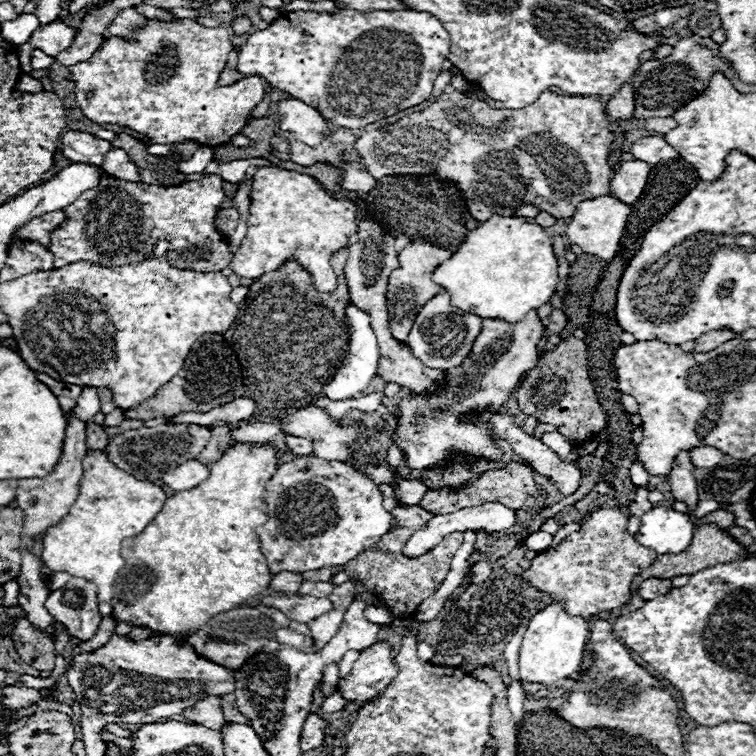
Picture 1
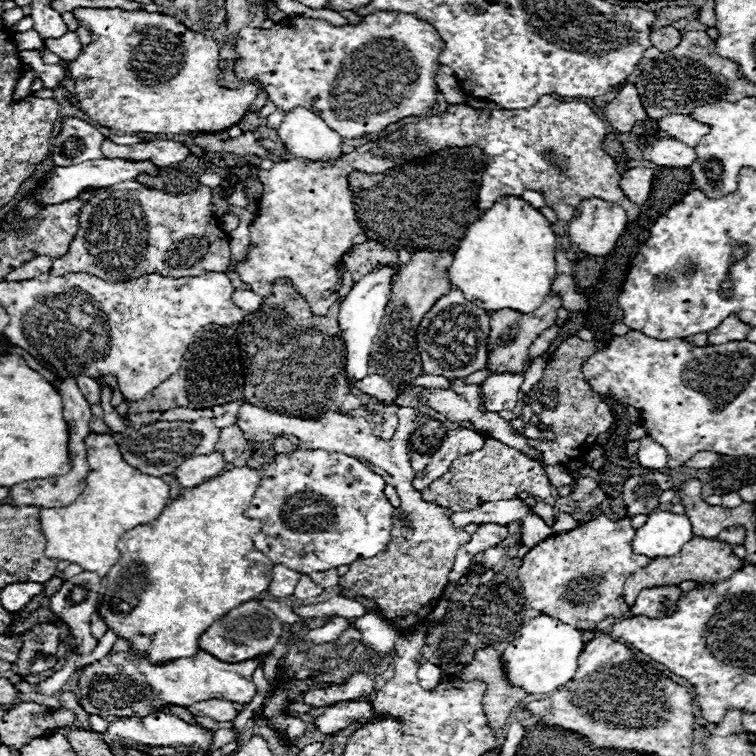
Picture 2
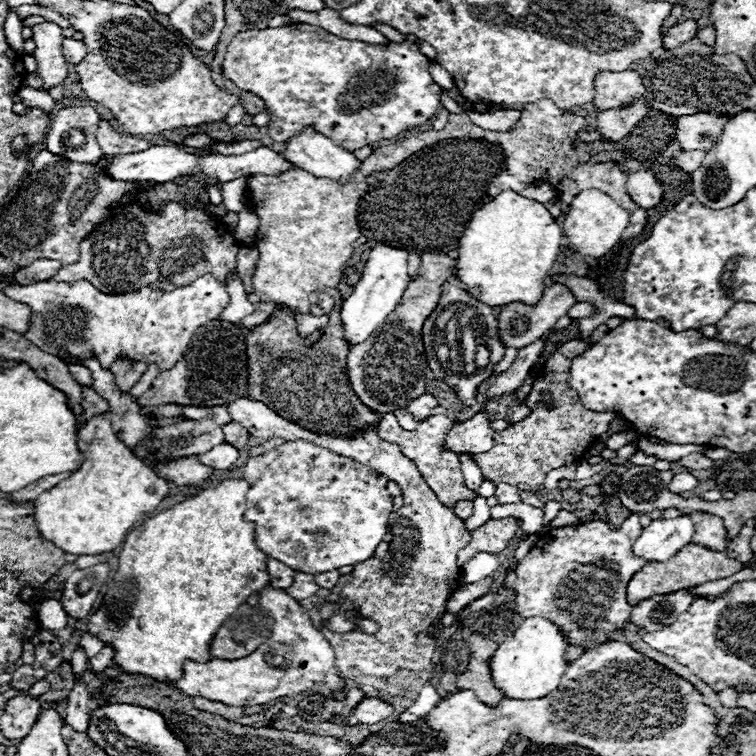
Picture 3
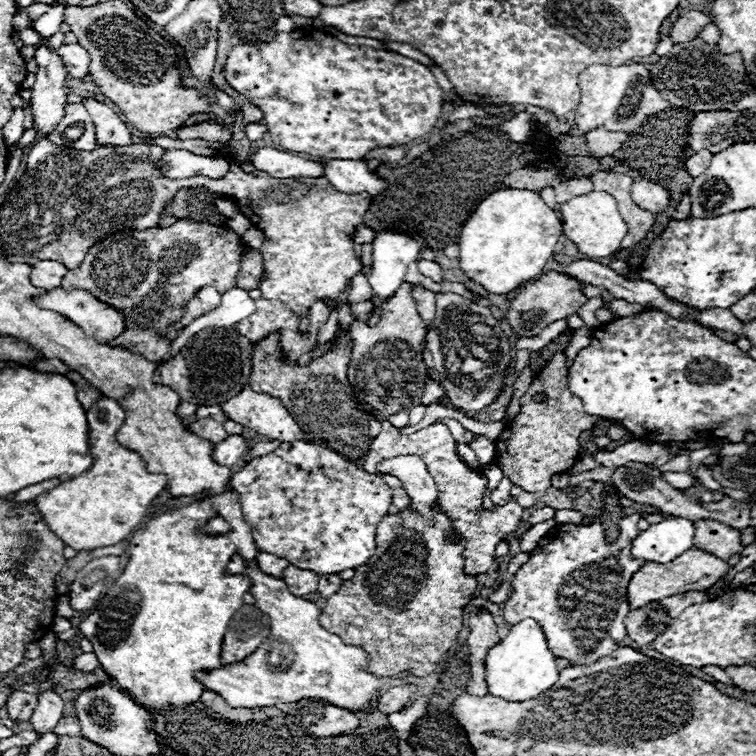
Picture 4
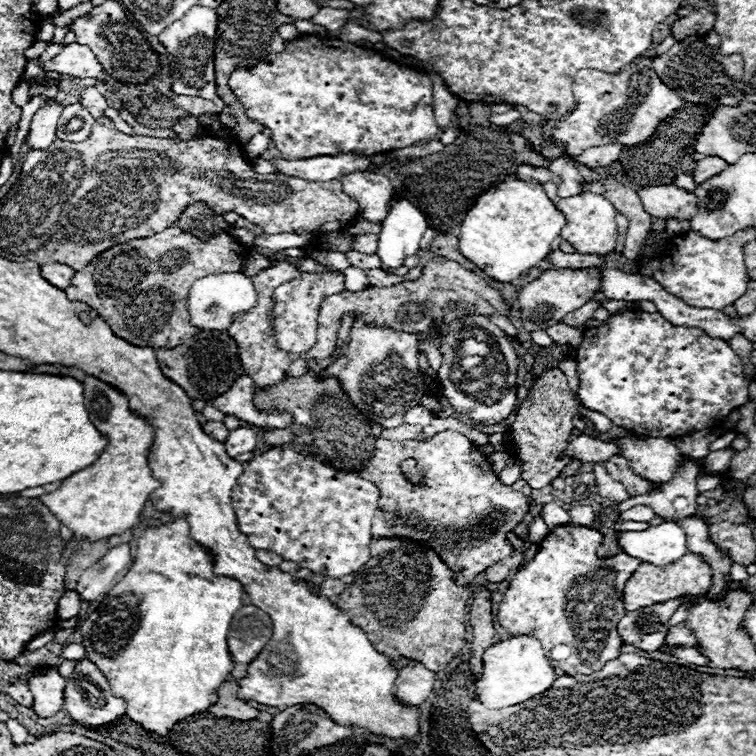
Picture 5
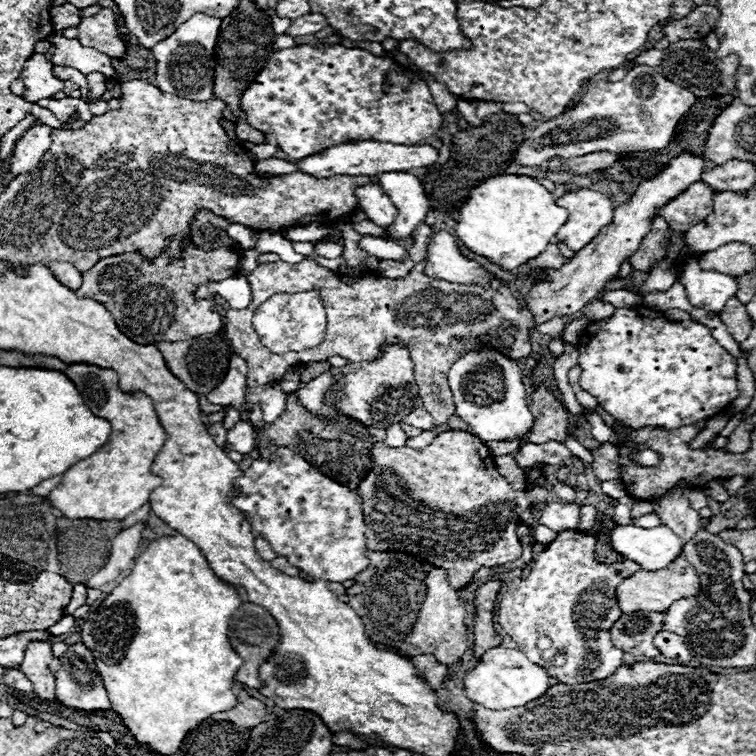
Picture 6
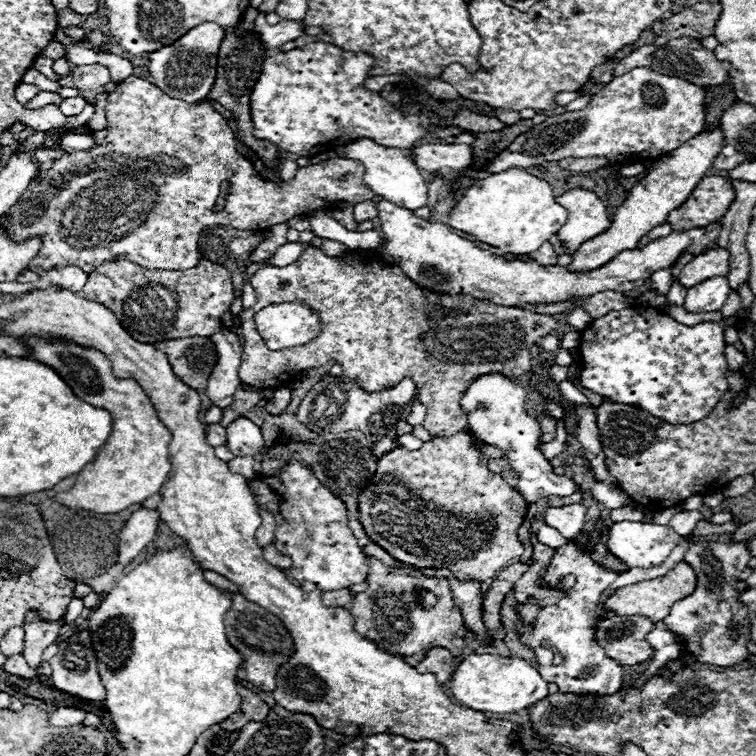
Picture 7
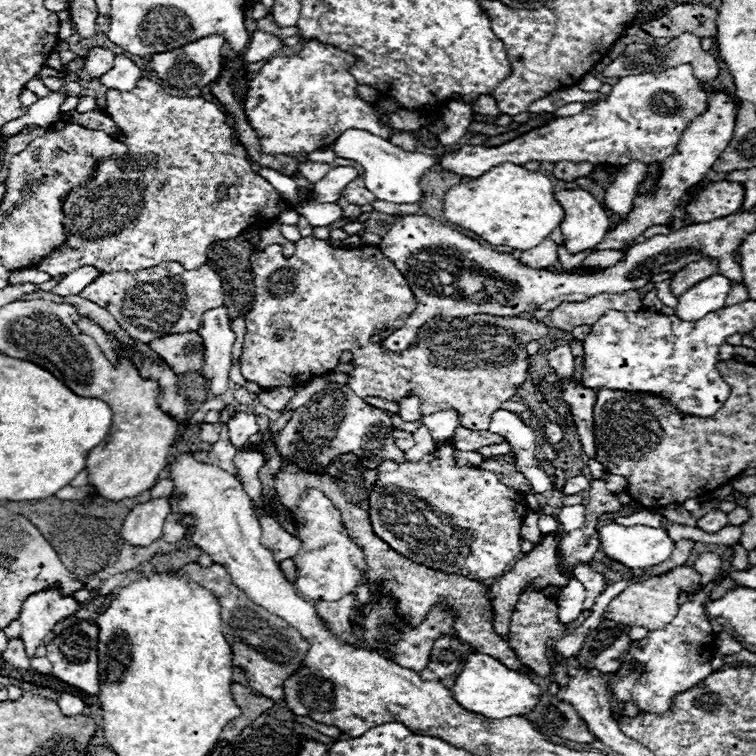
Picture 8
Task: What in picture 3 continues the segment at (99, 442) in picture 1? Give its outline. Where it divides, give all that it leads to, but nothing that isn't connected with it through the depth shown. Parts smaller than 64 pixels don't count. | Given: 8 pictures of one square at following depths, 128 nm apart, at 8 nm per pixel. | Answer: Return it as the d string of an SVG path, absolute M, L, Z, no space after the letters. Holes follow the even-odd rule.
M82 386L82 398L84 398L84 402L82 402L84 420L90 420L92 416L102 414L102 412L108 410L108 402L100 394L96 394L92 388L88 388L88 386Z

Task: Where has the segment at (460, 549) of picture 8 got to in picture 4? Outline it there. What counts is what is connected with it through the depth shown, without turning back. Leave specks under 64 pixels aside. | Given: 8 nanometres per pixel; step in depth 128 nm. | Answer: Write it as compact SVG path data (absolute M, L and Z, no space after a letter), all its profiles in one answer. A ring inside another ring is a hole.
M384 420L380 434L372 440L370 452L368 452L362 468L368 470L370 474L380 474L376 470L376 464L382 462L384 458L394 458L400 454L418 454L424 460L424 464L428 466L428 472L432 474L432 478L438 486L436 504L438 504L440 512L444 512L450 518L454 532L460 534L464 540L462 558L464 558L466 574L468 576L486 574L494 564L494 550L496 550L498 542L506 540L506 536L516 530L518 522L522 520L524 508L514 498L510 498L504 506L494 506L494 510L484 508L482 498L484 498L486 486L488 486L488 480L482 472L472 470L458 456L456 440L446 424L432 424L432 426L422 428L410 436L402 436L390 422ZM380 474L384 478L384 482L388 482L390 490L392 490L392 504L388 508L388 514L398 514L402 510L408 510L412 506L410 496L406 494L402 482L396 476L388 476L388 474Z

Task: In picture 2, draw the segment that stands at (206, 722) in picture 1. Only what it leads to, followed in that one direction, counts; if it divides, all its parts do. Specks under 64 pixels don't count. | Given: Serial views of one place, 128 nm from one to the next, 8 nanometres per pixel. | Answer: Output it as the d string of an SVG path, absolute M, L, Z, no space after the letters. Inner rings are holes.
M204 700L190 706L190 712L194 716L208 716L218 722L230 722L238 716L234 704L230 700Z

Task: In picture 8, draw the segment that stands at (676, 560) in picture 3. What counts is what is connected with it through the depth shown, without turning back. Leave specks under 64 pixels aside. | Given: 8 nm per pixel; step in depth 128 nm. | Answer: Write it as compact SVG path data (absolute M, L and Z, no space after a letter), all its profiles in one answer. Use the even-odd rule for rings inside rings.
M678 566L662 576L652 576L646 578L638 584L628 586L624 592L620 592L604 610L604 618L606 620L614 620L620 624L628 624L628 626L642 626L646 630L656 630L666 626L668 622L674 620L676 612L678 612L678 596L680 592L686 594L694 594L700 590L700 574L694 568L688 566Z

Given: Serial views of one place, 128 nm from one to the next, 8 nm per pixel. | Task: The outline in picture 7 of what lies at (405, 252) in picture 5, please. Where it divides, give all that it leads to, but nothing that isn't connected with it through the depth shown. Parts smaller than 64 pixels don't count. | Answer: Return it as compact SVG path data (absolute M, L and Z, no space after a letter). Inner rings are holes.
M358 138L354 142L350 142L348 146L340 148L338 154L342 158L350 158L350 160L358 160L366 172L364 172L364 184L368 188L372 188L372 192L376 192L378 196L390 200L396 206L408 208L408 210L416 210L426 206L426 192L428 192L428 184L422 184L422 174L414 162L412 150L410 148L384 148L380 144L376 144L372 138Z

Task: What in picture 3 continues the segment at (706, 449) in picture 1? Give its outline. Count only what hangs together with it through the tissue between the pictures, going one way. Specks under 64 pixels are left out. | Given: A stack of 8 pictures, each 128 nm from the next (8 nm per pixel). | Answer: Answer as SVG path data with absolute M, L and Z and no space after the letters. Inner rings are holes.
M694 452L694 454L688 454L688 456L680 458L678 464L686 466L690 470L704 470L704 468L712 468L714 466L714 460L710 460L708 456L704 456L700 452Z

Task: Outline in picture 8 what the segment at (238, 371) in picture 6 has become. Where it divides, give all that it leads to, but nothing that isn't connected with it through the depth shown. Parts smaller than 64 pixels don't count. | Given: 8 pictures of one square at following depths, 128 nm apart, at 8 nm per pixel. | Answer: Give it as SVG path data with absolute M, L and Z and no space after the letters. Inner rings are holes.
M226 306L212 308L202 314L200 336L204 342L202 374L210 380L210 392L220 396L228 390L228 372L232 366L232 344L236 340Z

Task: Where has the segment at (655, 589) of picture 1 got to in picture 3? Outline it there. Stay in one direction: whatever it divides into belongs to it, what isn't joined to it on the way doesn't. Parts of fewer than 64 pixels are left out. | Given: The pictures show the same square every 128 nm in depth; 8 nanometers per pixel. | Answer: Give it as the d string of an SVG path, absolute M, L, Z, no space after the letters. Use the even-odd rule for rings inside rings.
M684 590L648 598L632 606L632 616L628 622L642 630L662 630L664 626L670 626L684 610L688 610L690 602L694 602L696 598L696 594Z

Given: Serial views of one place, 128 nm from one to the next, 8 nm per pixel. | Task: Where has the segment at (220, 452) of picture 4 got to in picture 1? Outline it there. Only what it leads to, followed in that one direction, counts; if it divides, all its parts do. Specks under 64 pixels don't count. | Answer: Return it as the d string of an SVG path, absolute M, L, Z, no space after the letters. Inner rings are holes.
M188 460L180 466L176 466L174 470L166 472L162 476L164 484L170 486L174 492L182 492L182 490L192 490L196 488L200 482L204 482L208 478L210 470L208 464L198 462L198 460Z

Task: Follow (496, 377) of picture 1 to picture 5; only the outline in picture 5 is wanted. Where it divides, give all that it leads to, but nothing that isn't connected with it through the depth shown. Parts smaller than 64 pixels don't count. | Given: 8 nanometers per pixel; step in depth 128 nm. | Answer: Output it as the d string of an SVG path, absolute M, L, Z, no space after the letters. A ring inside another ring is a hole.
M560 268L544 270L536 280L526 284L518 294L520 320L522 320L524 330L528 330L528 332L538 330L538 328L546 330L548 326L560 322L568 312L574 312L580 306L584 306L586 302L590 302L594 298L594 294L600 290L600 282L602 282L600 268L592 268L592 270L560 270Z

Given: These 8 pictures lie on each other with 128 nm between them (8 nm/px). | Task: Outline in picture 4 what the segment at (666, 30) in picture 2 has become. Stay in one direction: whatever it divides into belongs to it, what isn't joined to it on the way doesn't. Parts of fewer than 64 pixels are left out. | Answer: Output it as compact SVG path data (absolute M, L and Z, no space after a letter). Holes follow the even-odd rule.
M690 10L686 12L684 16L678 18L678 22L674 22L674 28L670 32L670 40L674 44L680 44L680 42L690 42L690 40L696 40L700 36L700 32L704 30L706 24L710 24L712 18L706 16L704 12L698 12L698 10Z

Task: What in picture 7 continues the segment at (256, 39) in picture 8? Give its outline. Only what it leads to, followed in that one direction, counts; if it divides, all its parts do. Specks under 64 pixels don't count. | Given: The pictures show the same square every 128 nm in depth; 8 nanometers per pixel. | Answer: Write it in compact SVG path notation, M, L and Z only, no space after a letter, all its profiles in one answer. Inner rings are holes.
M259 12L257 18L255 19L256 36L260 38L262 46L264 48L278 48L282 44L286 44L288 40L296 40L298 36L302 36L302 26L304 22L288 22L288 20L282 20L278 24L269 24L266 21L265 12Z

